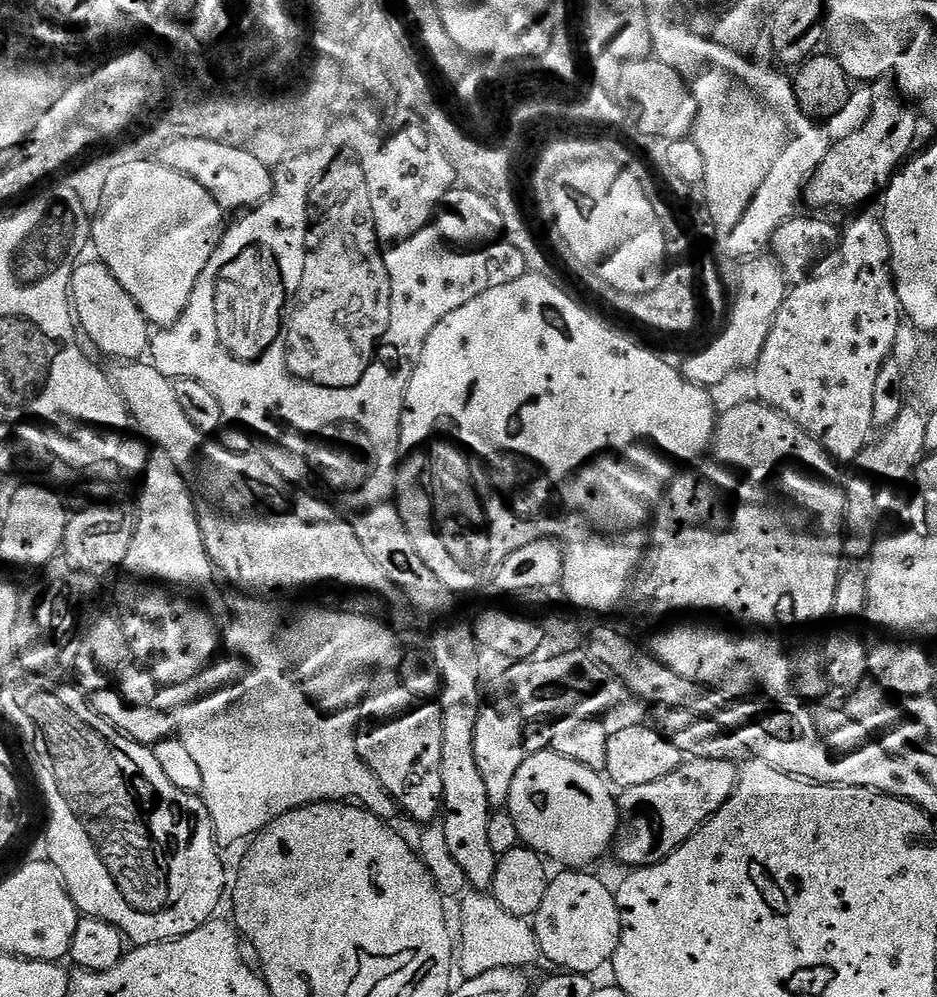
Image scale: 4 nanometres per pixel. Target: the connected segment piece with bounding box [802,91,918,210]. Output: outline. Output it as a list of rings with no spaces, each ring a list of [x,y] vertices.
[[[895,91],[892,92],[878,93],[872,100],[872,113],[865,118],[864,125],[857,132],[842,137],[837,144],[835,141],[829,147],[826,158],[822,158],[818,170],[814,170],[814,174],[809,177],[808,183],[804,186],[802,200],[805,205],[808,203],[812,207],[809,209],[856,208],[859,204],[866,203],[871,196],[879,197],[901,165],[909,159],[910,153],[913,151],[913,149],[911,150],[912,143],[916,140],[918,112],[911,103],[905,102]]]

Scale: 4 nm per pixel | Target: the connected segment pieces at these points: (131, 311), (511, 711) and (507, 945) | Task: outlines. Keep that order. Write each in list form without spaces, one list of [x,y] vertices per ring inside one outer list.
[[[77,263],[70,289],[70,304],[83,335],[86,340],[86,335],[88,335],[89,342],[98,351],[105,352],[108,356],[117,356],[117,361],[139,361],[143,357],[140,355],[143,352],[145,355],[150,348],[148,319],[142,314],[138,302],[134,302],[134,298],[130,298],[130,294],[126,294],[126,290],[118,282],[118,278],[112,276],[112,271],[105,264],[84,263]]]
[[[511,698],[485,703],[478,714],[474,730],[474,758],[478,760],[478,771],[482,773],[482,782],[486,782],[486,794],[493,809],[500,810],[507,805],[514,774],[518,774],[518,766],[522,766],[524,761],[525,723],[524,715]]]
[[[468,890],[460,900],[460,932],[458,928],[458,972],[464,980],[478,978],[478,974],[486,974],[486,970],[498,970],[499,968],[523,968],[538,960],[540,947],[536,945],[536,933],[533,925],[525,917],[515,916],[502,906],[484,890]]]

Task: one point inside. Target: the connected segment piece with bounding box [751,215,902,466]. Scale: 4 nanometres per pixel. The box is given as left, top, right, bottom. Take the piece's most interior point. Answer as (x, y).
(831, 335)

